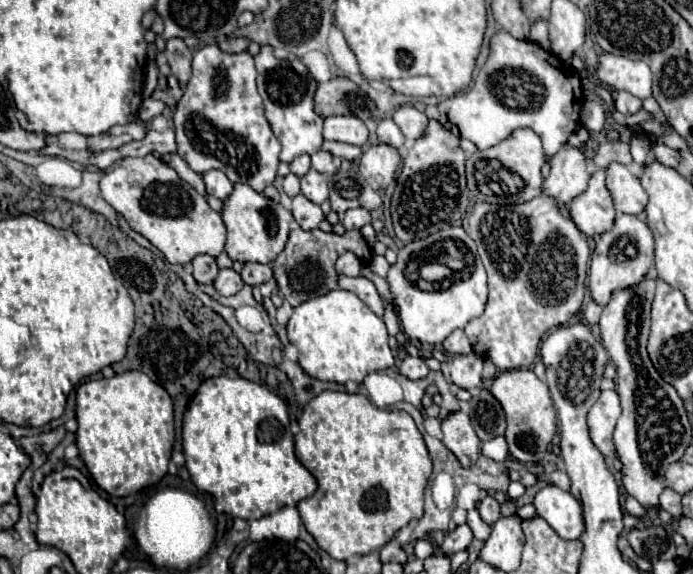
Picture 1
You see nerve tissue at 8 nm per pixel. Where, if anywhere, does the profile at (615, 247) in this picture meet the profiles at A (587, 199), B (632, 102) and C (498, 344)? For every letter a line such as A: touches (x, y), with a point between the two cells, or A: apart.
A: touches (607, 229)
B: apart
C: touches (587, 269)

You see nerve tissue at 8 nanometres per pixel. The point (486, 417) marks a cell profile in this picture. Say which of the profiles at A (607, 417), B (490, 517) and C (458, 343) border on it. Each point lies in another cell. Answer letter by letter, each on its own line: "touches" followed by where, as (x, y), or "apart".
A: apart
B: apart
C: apart

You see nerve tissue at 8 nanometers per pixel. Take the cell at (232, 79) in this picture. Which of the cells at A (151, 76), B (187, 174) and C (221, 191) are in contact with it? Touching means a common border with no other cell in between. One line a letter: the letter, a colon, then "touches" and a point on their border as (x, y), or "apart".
A: apart
B: touches (188, 164)
C: touches (222, 173)

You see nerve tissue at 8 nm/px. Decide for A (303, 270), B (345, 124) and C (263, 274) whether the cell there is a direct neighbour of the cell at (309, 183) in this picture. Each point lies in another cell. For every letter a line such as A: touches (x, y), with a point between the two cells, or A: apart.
A: apart
B: apart
C: apart

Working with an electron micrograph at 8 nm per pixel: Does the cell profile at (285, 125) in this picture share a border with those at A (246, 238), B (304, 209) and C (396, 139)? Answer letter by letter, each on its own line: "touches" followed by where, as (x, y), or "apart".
A: apart
B: apart
C: apart

